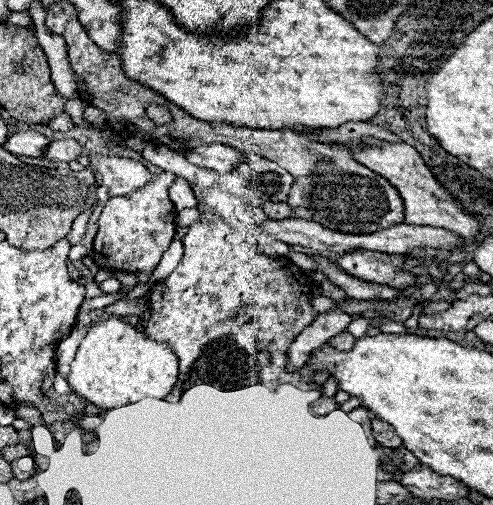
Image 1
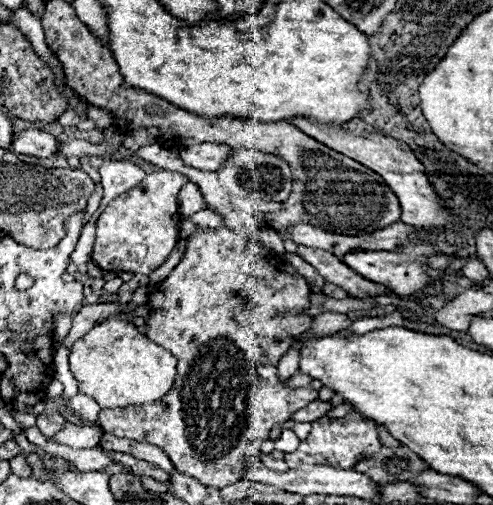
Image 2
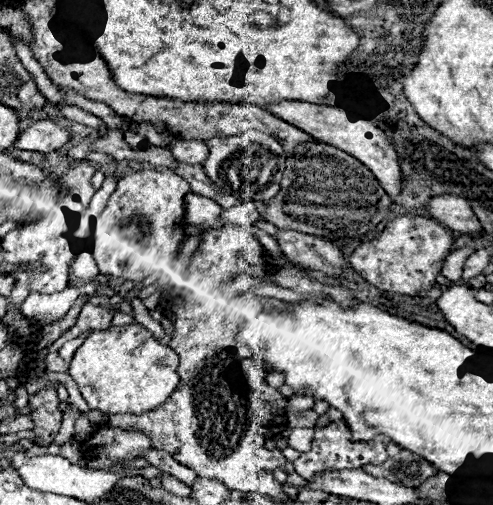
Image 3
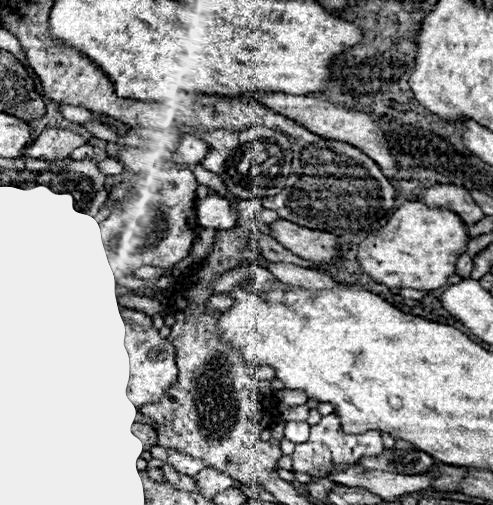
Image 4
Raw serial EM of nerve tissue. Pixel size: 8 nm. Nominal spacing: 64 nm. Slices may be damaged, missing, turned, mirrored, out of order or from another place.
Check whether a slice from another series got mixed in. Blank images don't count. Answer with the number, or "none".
none

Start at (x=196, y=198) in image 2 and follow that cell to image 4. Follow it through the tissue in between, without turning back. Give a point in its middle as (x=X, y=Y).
(x=214, y=213)

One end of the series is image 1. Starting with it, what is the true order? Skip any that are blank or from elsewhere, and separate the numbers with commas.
1, 2, 3, 4

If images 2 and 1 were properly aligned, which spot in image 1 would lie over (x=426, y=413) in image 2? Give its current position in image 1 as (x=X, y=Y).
(x=426, y=413)

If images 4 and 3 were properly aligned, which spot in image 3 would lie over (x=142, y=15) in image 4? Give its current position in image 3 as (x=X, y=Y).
(x=138, y=5)

